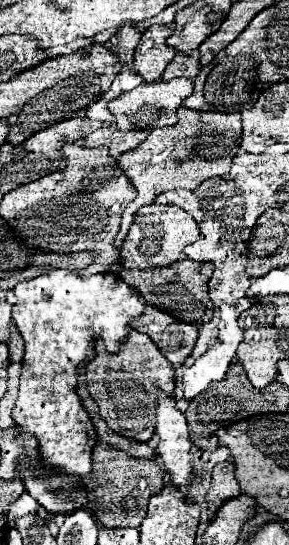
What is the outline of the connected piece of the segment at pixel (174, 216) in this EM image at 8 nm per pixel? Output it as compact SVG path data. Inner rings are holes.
M145 205L137 211L127 237L121 245L121 265L125 269L147 269L147 267L165 267L181 259L181 253L187 245L199 239L199 225L195 219L175 205Z

